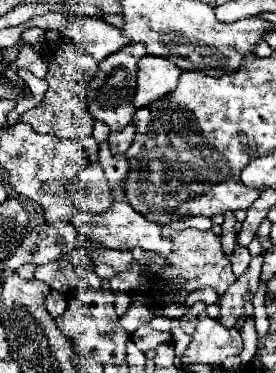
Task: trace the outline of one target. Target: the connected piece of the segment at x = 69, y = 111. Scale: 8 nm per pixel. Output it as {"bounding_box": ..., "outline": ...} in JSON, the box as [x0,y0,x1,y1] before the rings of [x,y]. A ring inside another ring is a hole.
{"bounding_box":[20,41,98,139],"outline":[[[58,41],[60,51],[48,49],[46,61],[48,61],[48,91],[42,99],[42,105],[26,111],[20,115],[22,123],[28,123],[36,133],[48,133],[60,139],[84,139],[92,133],[94,119],[88,115],[86,109],[86,85],[98,71],[98,61],[84,51],[84,47],[76,47],[76,43],[70,41]]]}

